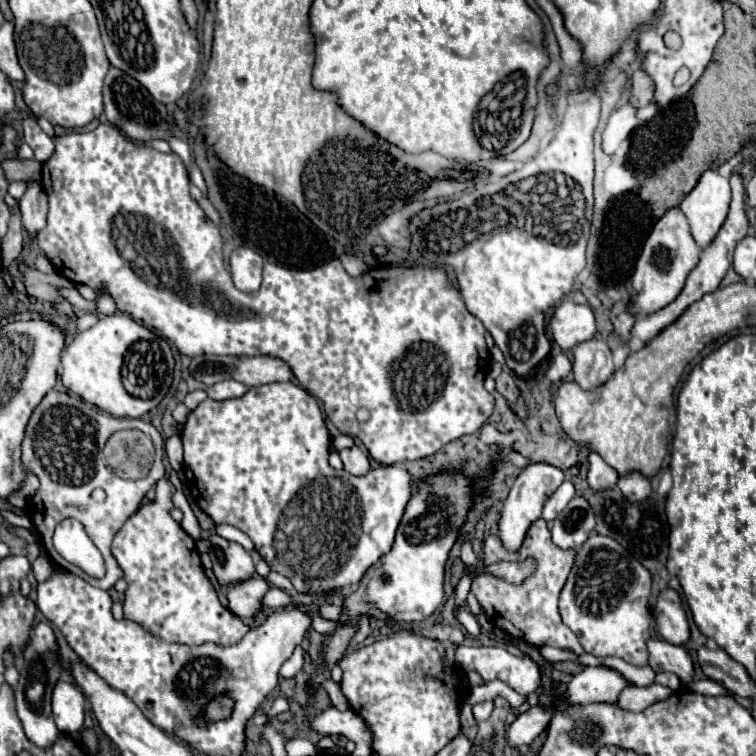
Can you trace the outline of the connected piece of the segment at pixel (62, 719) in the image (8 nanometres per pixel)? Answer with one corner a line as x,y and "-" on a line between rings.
58,683
52,693
52,711
56,727
62,733
78,733
84,725
84,693
76,683

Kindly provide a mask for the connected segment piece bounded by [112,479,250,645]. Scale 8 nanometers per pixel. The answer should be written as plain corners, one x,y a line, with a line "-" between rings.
160,479
156,483
156,499
142,505
112,541
112,555
128,583
124,617
168,643
202,645
210,641
234,645
250,627
220,605
212,583
204,575
194,541
170,517
172,507
172,487
168,479

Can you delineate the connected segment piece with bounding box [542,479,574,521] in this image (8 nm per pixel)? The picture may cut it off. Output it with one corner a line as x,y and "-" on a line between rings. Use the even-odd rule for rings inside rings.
564,481
556,491
554,491
554,495
546,501
546,505
544,505
544,511
542,511
542,519
546,519
546,521
552,521
566,505
568,505
568,501
574,497
574,485
572,485
572,481

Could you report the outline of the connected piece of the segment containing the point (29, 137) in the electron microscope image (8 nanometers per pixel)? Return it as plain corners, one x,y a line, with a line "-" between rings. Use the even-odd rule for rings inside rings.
21,111
19,119
22,121
23,139
34,149
34,159
44,163
54,151
52,139
40,129
36,119
32,119
27,111

